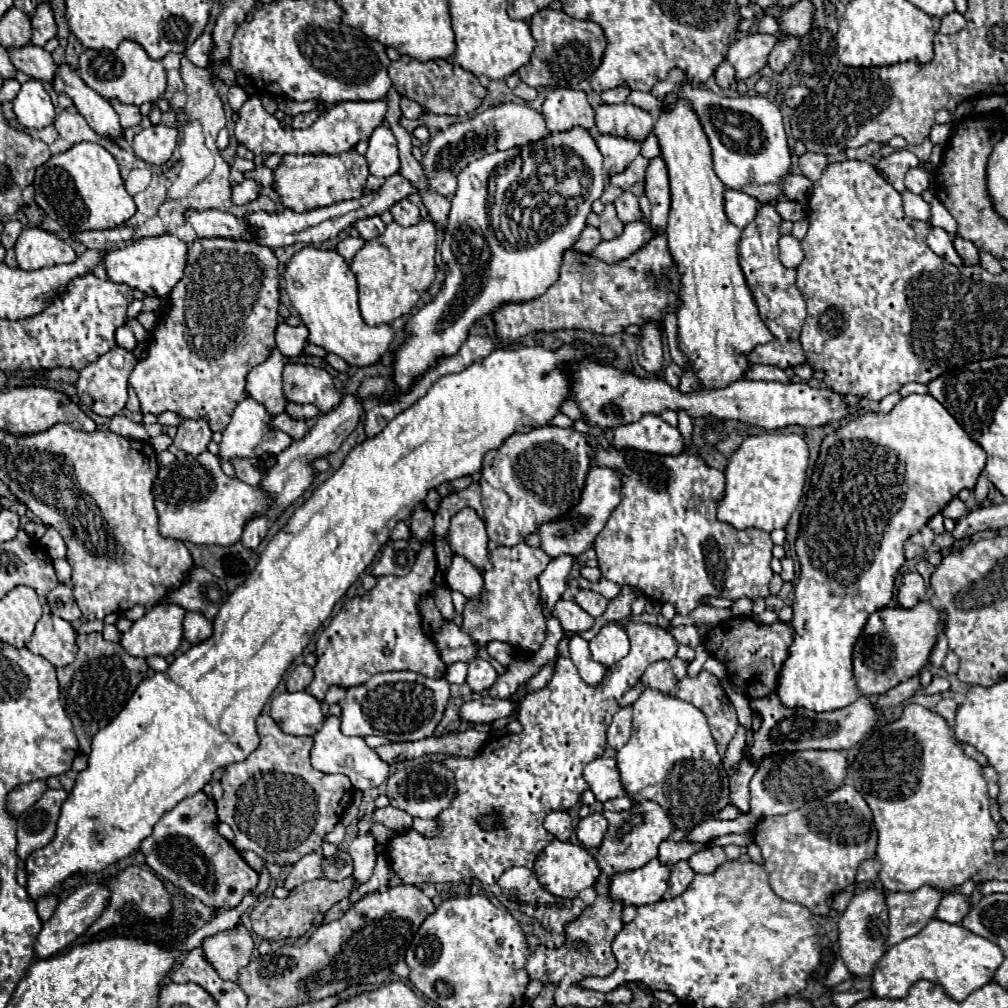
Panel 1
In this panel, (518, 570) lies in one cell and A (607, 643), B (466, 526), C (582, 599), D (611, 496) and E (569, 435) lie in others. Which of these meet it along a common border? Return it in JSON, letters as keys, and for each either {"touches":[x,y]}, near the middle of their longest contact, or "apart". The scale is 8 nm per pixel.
{"A":"apart","B":{"touches":[490,561]},"C":"apart","D":{"touches":[544,552]},"E":{"touches":[507,545]}}

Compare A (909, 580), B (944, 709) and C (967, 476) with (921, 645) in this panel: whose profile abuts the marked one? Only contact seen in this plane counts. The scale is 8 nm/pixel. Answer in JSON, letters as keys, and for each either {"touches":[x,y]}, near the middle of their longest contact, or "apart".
{"A":{"touches":[912,606]},"B":"apart","C":{"touches":[853,648]}}

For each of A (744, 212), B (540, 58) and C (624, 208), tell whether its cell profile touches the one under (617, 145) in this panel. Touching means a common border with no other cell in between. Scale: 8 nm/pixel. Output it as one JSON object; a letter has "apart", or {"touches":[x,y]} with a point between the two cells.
{"A":"apart","B":"apart","C":"apart"}

